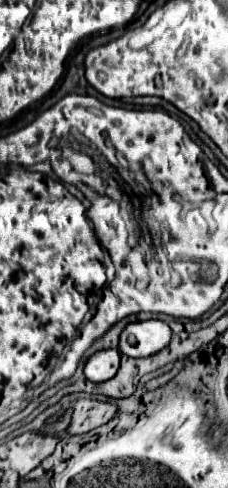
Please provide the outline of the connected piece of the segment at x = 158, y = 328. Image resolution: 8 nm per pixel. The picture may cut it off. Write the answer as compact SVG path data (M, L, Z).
M160 319L130 323L120 335L120 353L128 357L150 357L162 351L172 339L172 329Z

